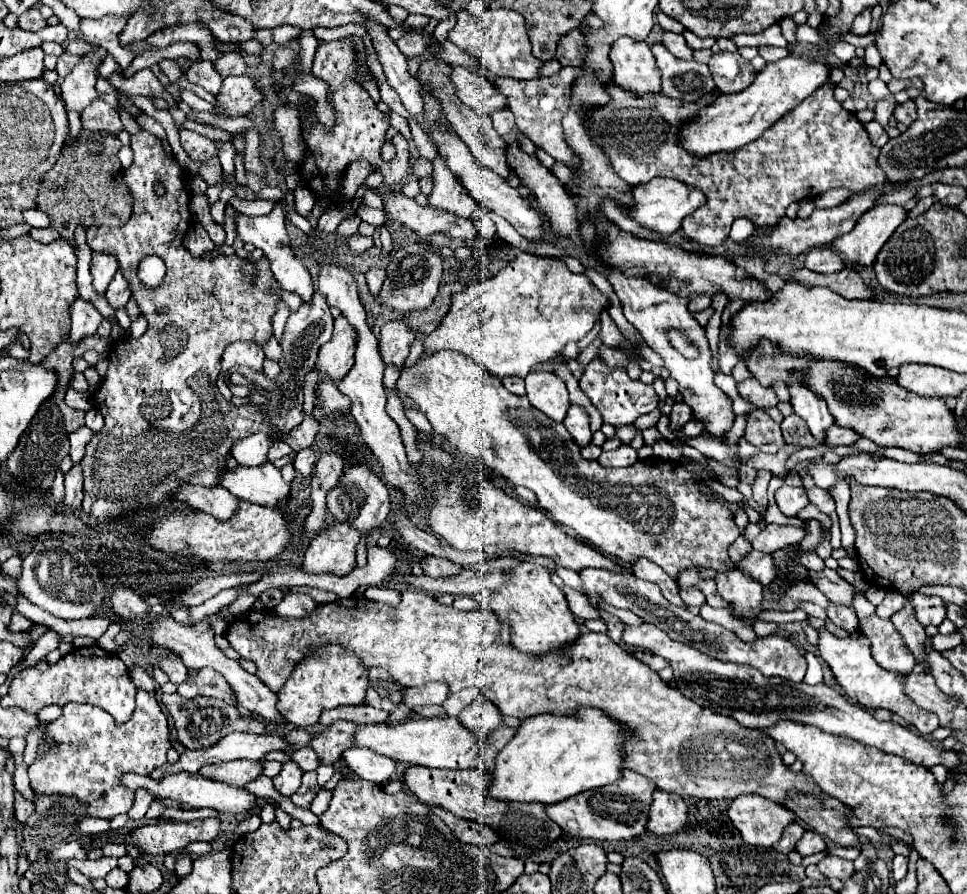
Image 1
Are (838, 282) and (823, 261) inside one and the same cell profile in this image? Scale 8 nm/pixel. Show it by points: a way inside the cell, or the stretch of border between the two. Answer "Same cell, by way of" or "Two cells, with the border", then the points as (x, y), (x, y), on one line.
Two cells, with the border (803, 266), (806, 269), (813, 271), (814, 273), (832, 274), (843, 271), (849, 264)

